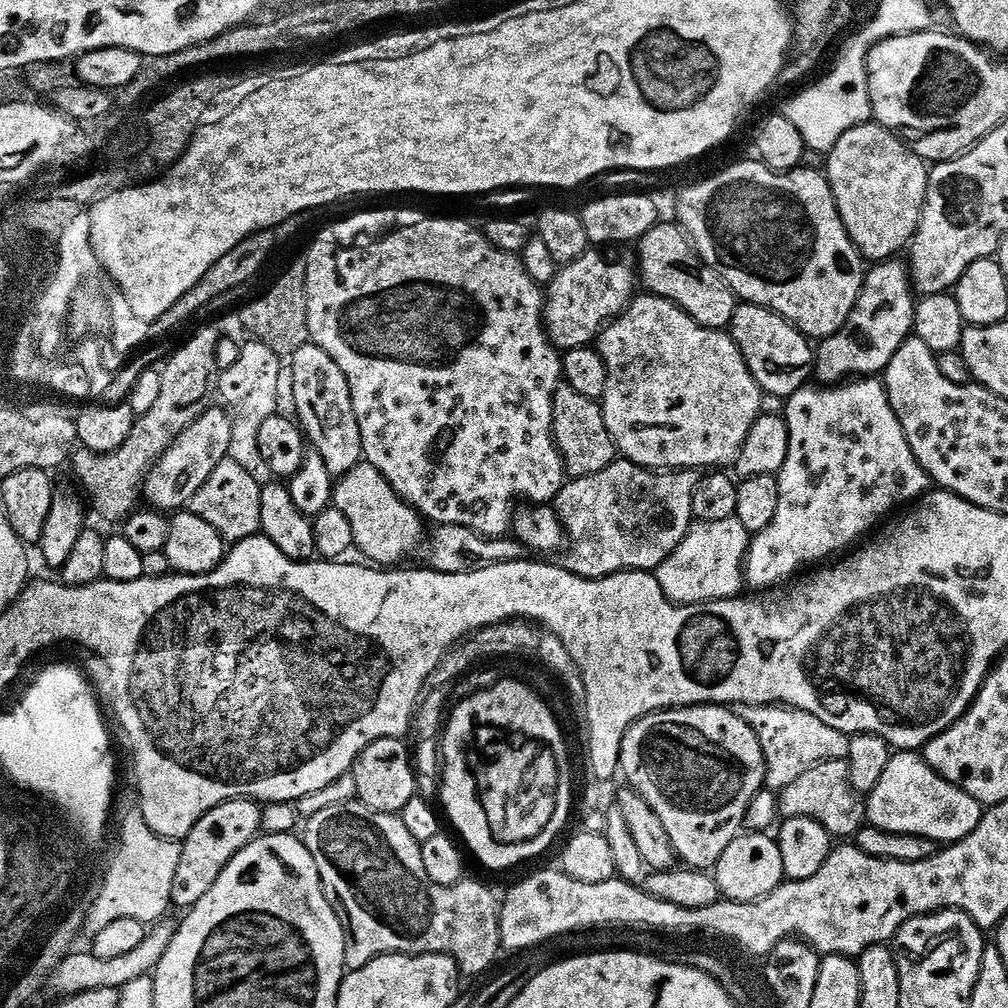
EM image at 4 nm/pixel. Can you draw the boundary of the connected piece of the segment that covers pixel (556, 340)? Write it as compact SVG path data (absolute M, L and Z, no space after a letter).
M589 250L582 258L563 265L546 288L544 326L557 349L586 348L599 341L600 333L627 310L637 295L637 273L624 264L611 264L600 252Z

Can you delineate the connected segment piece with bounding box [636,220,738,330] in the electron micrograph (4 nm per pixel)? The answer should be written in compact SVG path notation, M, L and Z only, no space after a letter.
M659 222L637 241L638 272L643 287L645 284L651 295L674 301L700 325L708 329L727 329L731 325L738 297L714 269L701 262L684 229L670 222Z

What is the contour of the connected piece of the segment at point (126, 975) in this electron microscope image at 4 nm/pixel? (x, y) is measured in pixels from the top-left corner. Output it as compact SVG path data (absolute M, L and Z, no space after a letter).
M164 918L159 922L153 923L147 929L142 938L142 946L135 950L130 950L130 954L122 954L119 958L98 958L93 956L91 951L81 950L73 951L71 956L67 956L58 970L54 970L50 981L51 987L56 987L58 991L64 992L65 997L73 996L86 990L98 990L99 988L119 988L127 989L126 986L135 985L141 976L147 976L155 973L156 968L162 962L162 954L170 950L170 942L174 942L178 924L174 919Z

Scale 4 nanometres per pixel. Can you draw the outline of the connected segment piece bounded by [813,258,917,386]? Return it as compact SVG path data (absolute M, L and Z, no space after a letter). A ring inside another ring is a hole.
M898 258L875 263L865 273L864 288L842 330L817 345L815 379L821 385L835 386L851 378L870 378L883 373L915 329L916 305L907 263Z

